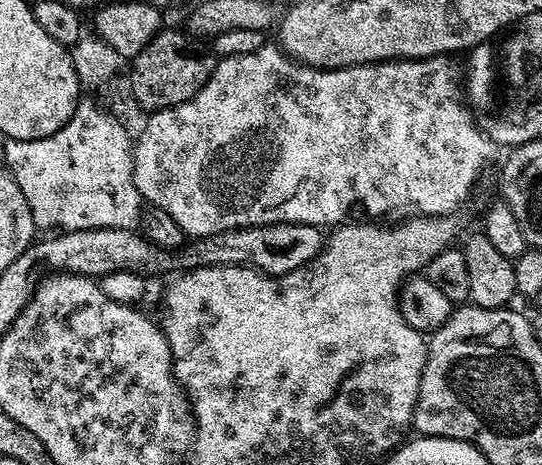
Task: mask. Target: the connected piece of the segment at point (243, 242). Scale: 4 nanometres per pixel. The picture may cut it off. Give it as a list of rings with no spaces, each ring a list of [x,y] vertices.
[[[273,223],[272,225],[250,225],[240,229],[230,229],[224,233],[214,233],[209,237],[192,240],[182,250],[184,266],[202,267],[204,265],[246,265],[258,269],[270,277],[280,277],[289,271],[297,271],[309,263],[321,250],[325,233],[320,226],[305,223]]]

